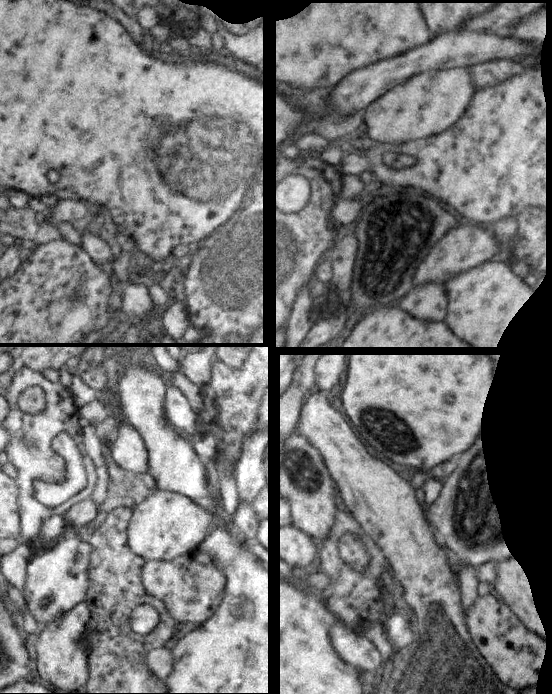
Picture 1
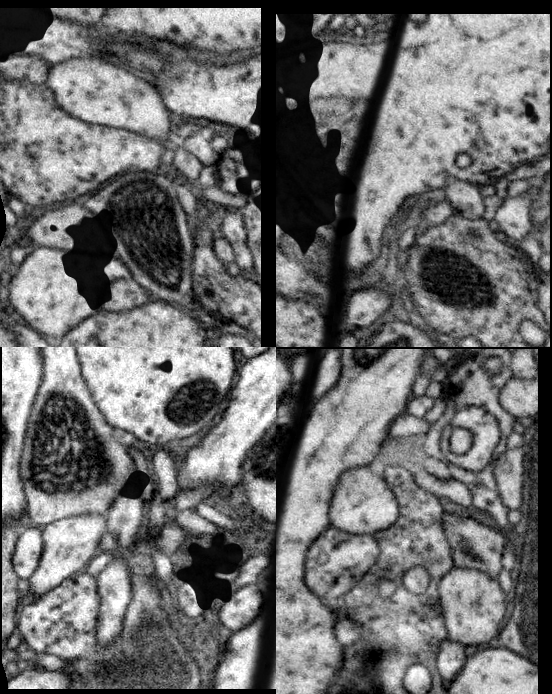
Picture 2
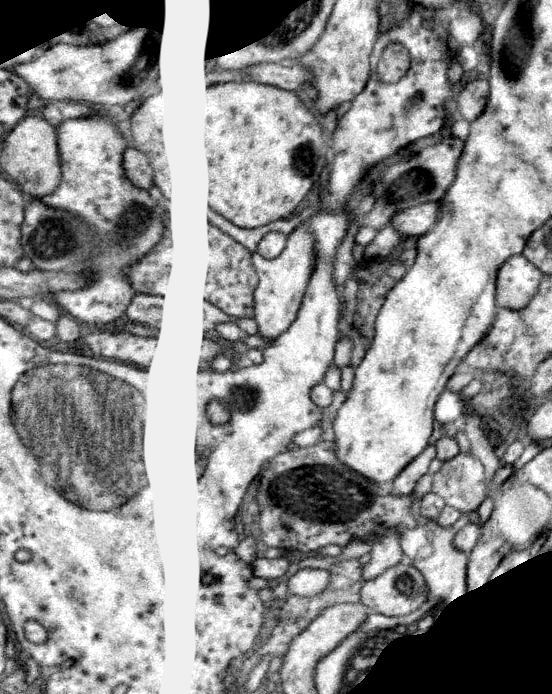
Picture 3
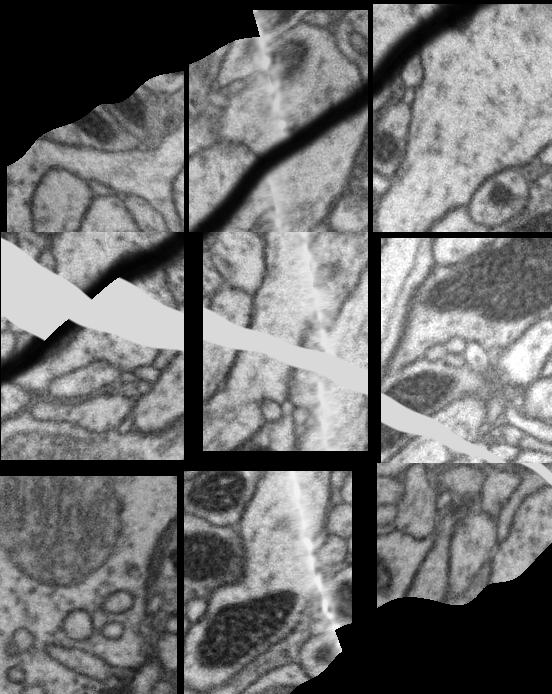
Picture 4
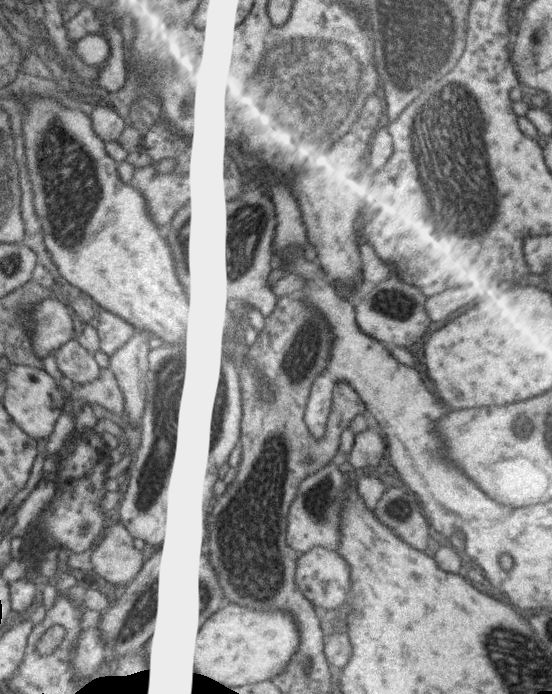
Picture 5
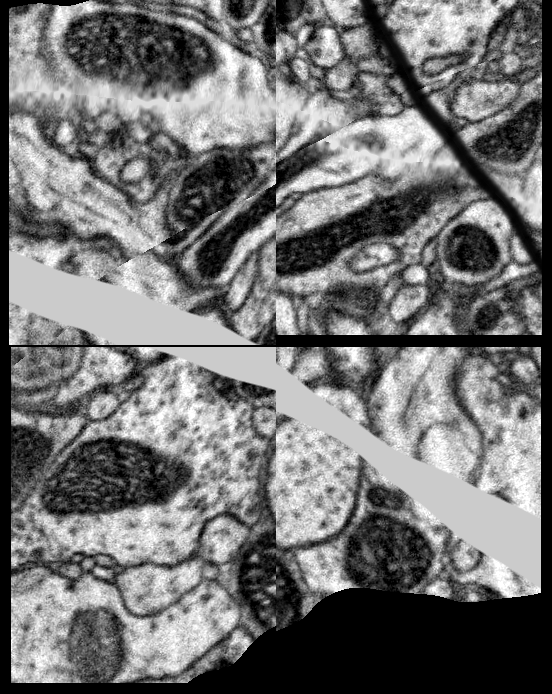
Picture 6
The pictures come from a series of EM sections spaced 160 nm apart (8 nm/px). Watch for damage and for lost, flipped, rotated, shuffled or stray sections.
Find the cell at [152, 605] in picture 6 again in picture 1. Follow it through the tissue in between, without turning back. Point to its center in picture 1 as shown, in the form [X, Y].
[462, 248]

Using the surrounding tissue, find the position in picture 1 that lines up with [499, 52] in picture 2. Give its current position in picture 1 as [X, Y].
[16, 72]

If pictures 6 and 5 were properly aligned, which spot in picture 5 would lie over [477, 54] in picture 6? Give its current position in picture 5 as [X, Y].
[90, 544]

